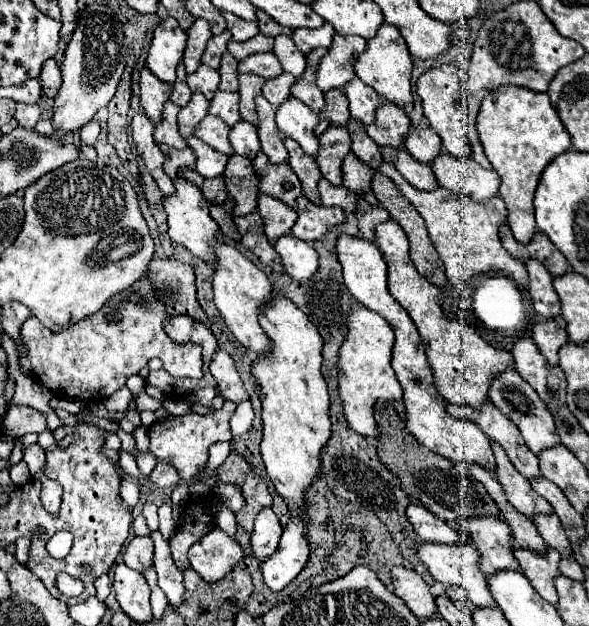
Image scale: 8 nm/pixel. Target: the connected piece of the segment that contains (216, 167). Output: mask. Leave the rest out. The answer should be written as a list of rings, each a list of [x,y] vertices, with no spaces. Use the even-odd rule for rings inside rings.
[[[188,137],[186,143],[194,149],[196,153],[196,171],[202,175],[202,177],[218,177],[224,173],[224,167],[226,167],[226,161],[228,161],[228,155],[224,153],[218,153],[216,149],[212,149],[210,145],[206,145],[202,139],[198,137]]]

